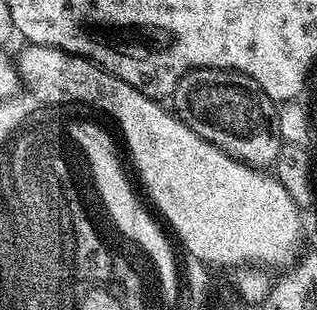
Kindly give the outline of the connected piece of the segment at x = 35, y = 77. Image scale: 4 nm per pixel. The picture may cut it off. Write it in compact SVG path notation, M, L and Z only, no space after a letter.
M55 46L23 47L18 58L18 78L36 93L35 100L49 107L63 107L66 102L93 102L104 114L109 114L120 125L124 142L132 153L132 162L139 181L152 197L151 205L160 209L159 217L172 225L171 233L180 237L180 242L195 257L195 261L210 261L216 268L236 266L239 262L280 262L296 246L300 234L301 211L290 200L286 188L271 173L253 168L222 152L213 142L202 140L171 109L163 110L155 98L148 98L138 88L126 84L109 70L103 70L95 62L78 54L67 54Z

